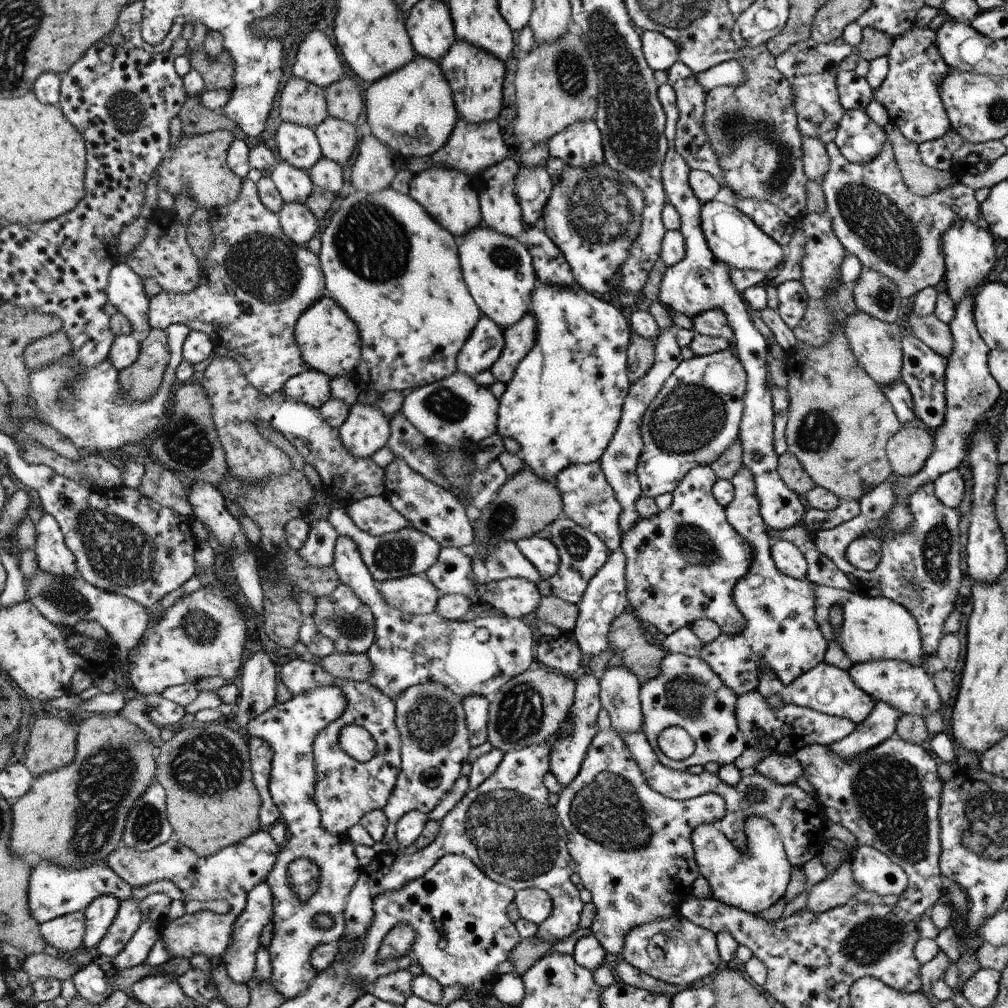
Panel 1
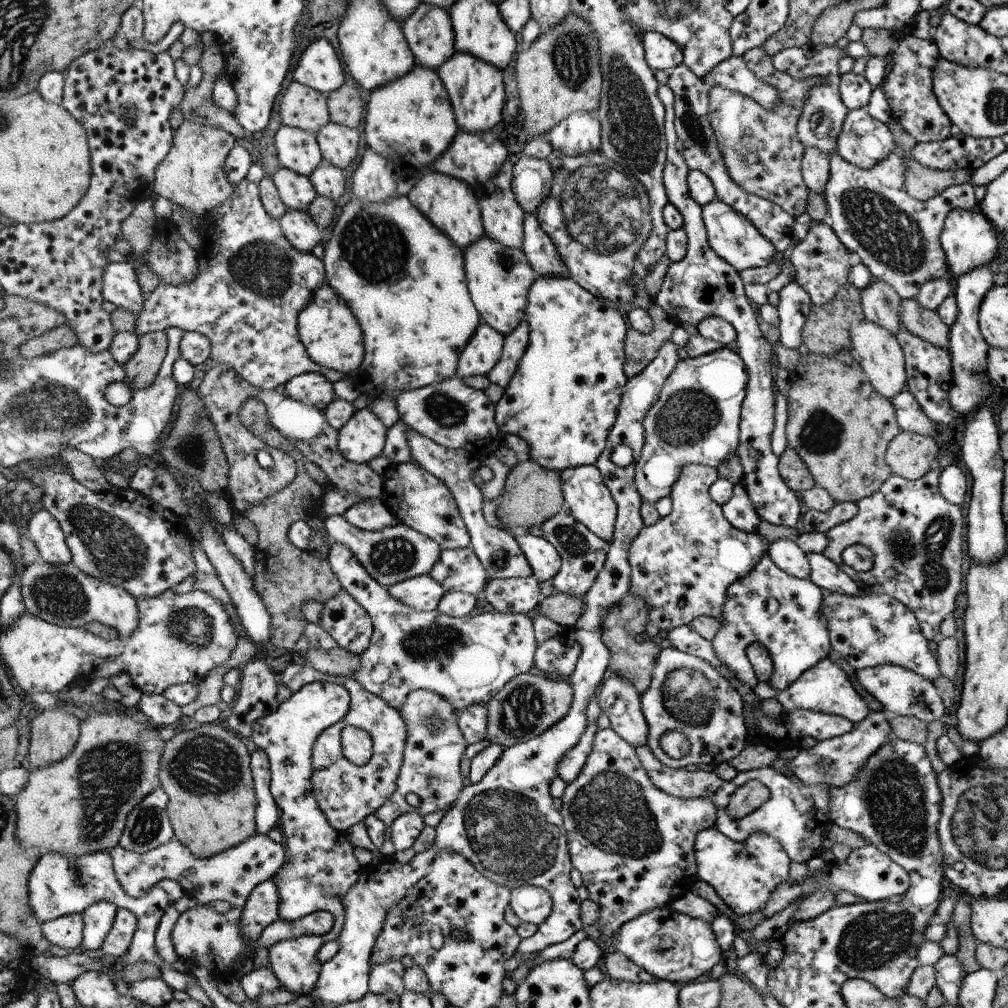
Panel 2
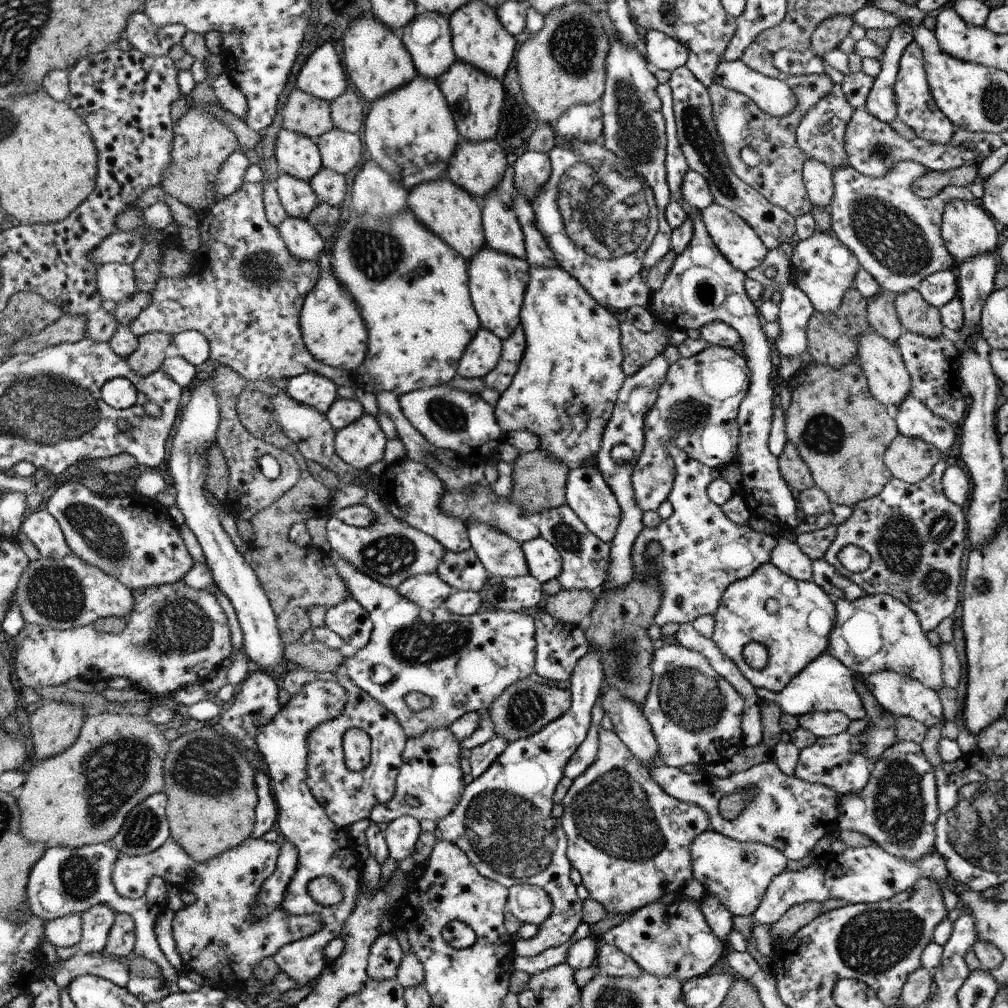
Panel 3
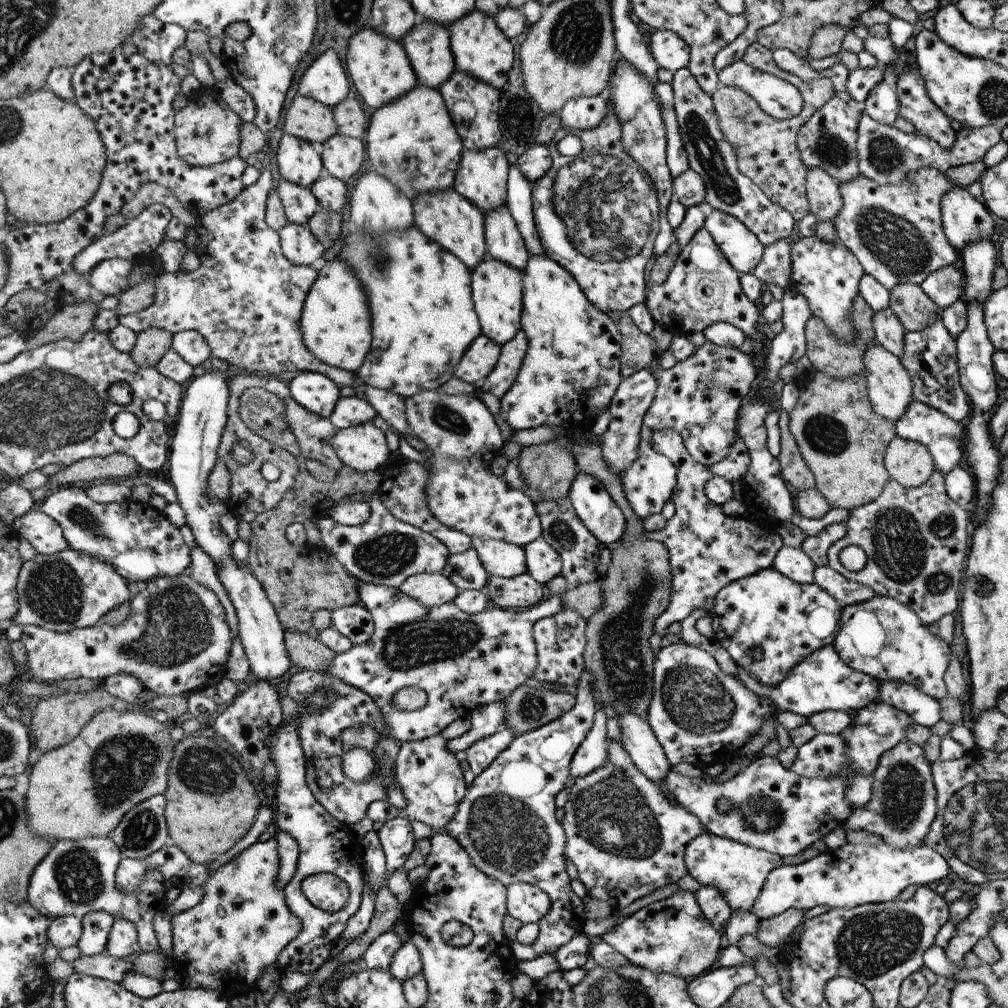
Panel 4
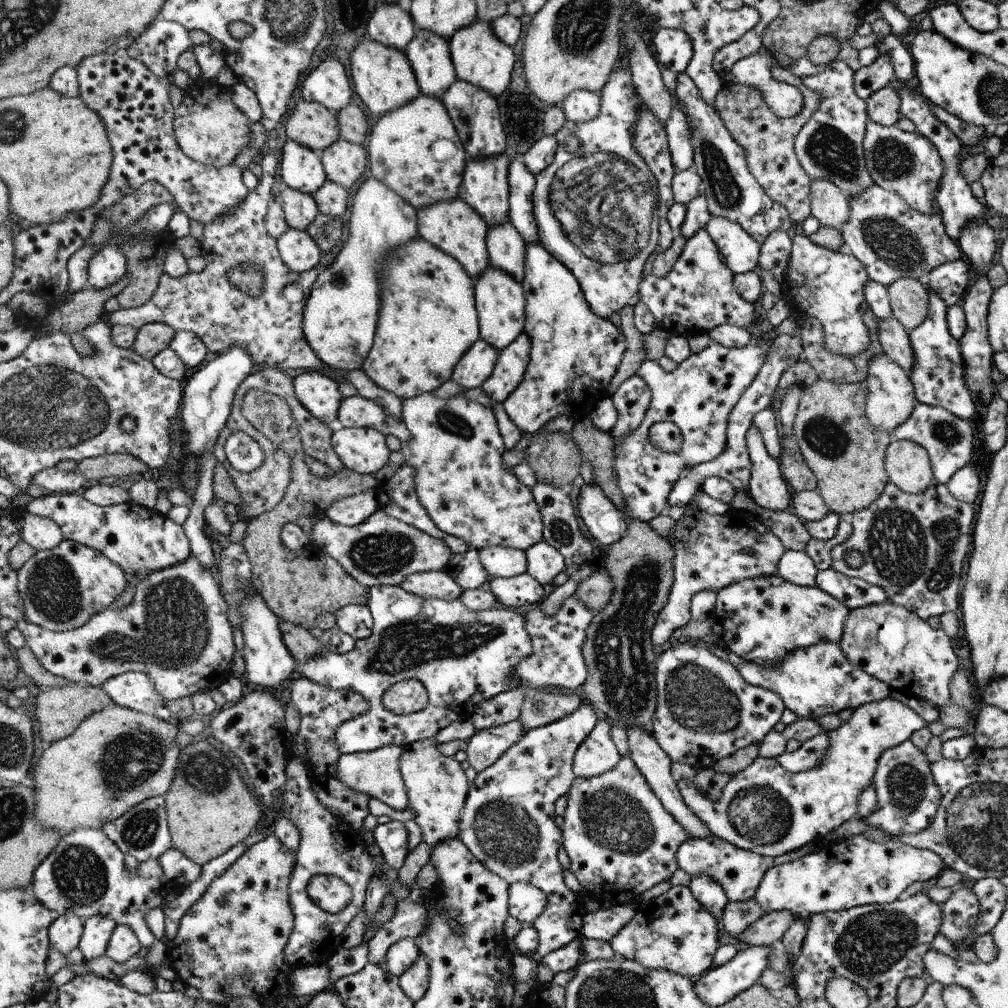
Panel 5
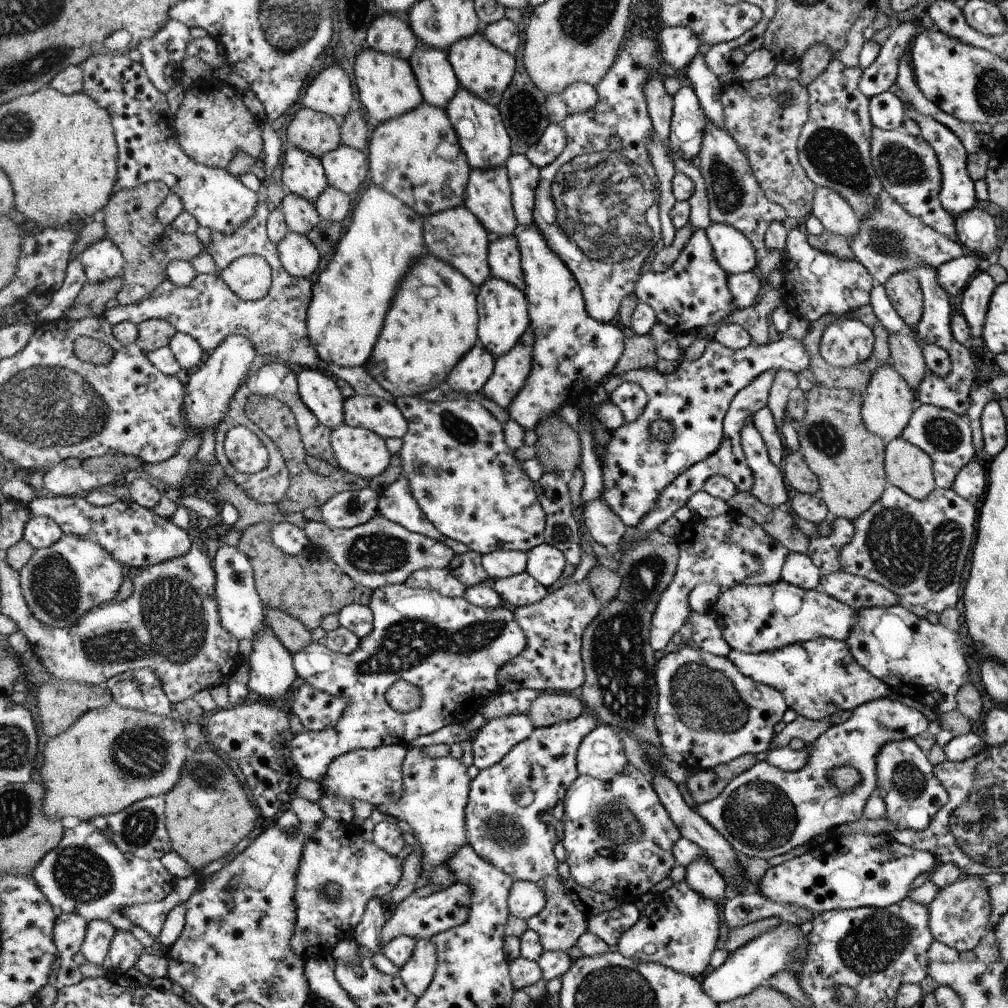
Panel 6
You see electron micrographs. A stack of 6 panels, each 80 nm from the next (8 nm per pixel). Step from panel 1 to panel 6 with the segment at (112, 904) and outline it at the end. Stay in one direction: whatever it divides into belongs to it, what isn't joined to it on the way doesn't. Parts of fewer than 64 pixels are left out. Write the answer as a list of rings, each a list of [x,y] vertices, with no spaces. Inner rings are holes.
[[[102,919],[89,921],[87,939],[81,948],[88,962],[104,966],[110,954],[116,930],[117,928],[110,921]]]

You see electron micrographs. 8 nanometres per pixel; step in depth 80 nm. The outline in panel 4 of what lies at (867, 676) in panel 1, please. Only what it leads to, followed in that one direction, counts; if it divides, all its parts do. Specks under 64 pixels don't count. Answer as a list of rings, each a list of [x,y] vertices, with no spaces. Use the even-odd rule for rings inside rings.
[[[879,681],[877,698],[877,702],[886,703],[908,713],[914,723],[929,729],[936,722],[940,722],[941,704],[934,697],[912,685],[907,685],[906,682]]]

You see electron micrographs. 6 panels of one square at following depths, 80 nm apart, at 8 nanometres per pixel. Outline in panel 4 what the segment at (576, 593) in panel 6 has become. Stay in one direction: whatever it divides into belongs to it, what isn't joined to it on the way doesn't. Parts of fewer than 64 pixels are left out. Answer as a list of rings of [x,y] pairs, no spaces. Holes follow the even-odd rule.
[[[562,609],[549,617],[542,617],[533,628],[535,644],[538,646],[538,666],[533,675],[540,682],[558,682],[562,686],[572,686],[579,682],[586,666],[587,619],[577,612]]]

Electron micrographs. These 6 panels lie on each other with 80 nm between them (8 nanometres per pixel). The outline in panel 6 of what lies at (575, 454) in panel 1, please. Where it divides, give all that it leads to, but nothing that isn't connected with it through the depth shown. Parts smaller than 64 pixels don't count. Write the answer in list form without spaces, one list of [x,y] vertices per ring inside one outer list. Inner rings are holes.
[[[534,224],[526,229],[519,229],[517,240],[523,271],[526,273],[524,292],[527,296],[527,303],[530,305],[531,322],[528,330],[534,334],[535,341],[532,370],[526,378],[524,386],[512,399],[510,407],[505,409],[512,420],[525,428],[524,431],[532,431],[542,420],[568,405],[579,408],[578,404],[580,404],[580,397],[583,394],[589,397],[593,394],[594,388],[602,384],[602,378],[606,378],[614,370],[616,362],[620,360],[624,350],[624,334],[614,324],[601,323],[588,314],[579,281],[575,279],[574,273],[564,264],[564,261],[560,260],[555,252],[552,252],[551,247]]]

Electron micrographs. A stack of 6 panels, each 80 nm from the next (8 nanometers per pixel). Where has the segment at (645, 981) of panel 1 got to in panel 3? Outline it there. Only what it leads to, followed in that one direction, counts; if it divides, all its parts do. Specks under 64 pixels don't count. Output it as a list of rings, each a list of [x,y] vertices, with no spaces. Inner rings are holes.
[[[599,940],[598,972],[613,977],[639,977],[645,972],[620,949]]]

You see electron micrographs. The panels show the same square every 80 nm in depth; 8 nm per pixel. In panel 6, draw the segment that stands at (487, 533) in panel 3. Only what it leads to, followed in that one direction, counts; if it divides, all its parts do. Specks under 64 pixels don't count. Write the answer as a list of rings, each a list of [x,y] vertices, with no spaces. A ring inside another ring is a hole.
[[[493,550],[481,555],[481,563],[489,578],[506,578],[527,569],[527,552]]]

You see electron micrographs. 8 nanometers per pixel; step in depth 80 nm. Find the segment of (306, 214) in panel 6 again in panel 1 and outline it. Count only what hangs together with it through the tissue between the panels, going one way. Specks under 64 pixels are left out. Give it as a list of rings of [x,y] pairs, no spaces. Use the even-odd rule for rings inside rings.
[[[280,161],[269,172],[284,203],[305,203],[316,187],[310,173]]]

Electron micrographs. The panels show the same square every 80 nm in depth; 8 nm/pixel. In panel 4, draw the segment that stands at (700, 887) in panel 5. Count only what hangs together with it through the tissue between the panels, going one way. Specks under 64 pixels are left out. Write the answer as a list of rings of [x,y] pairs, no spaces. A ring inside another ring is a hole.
[[[702,886],[694,893],[696,900],[699,901],[703,915],[711,921],[712,928],[724,932],[726,923],[732,916],[732,910],[724,900],[721,892],[712,887]]]

